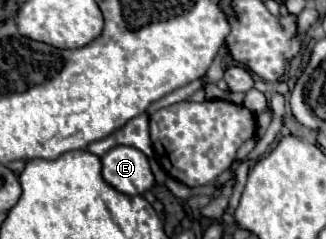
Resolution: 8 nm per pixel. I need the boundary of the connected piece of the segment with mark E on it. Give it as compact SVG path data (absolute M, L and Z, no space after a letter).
M114 147L102 155L102 177L126 195L142 195L154 185L148 159L136 147Z

